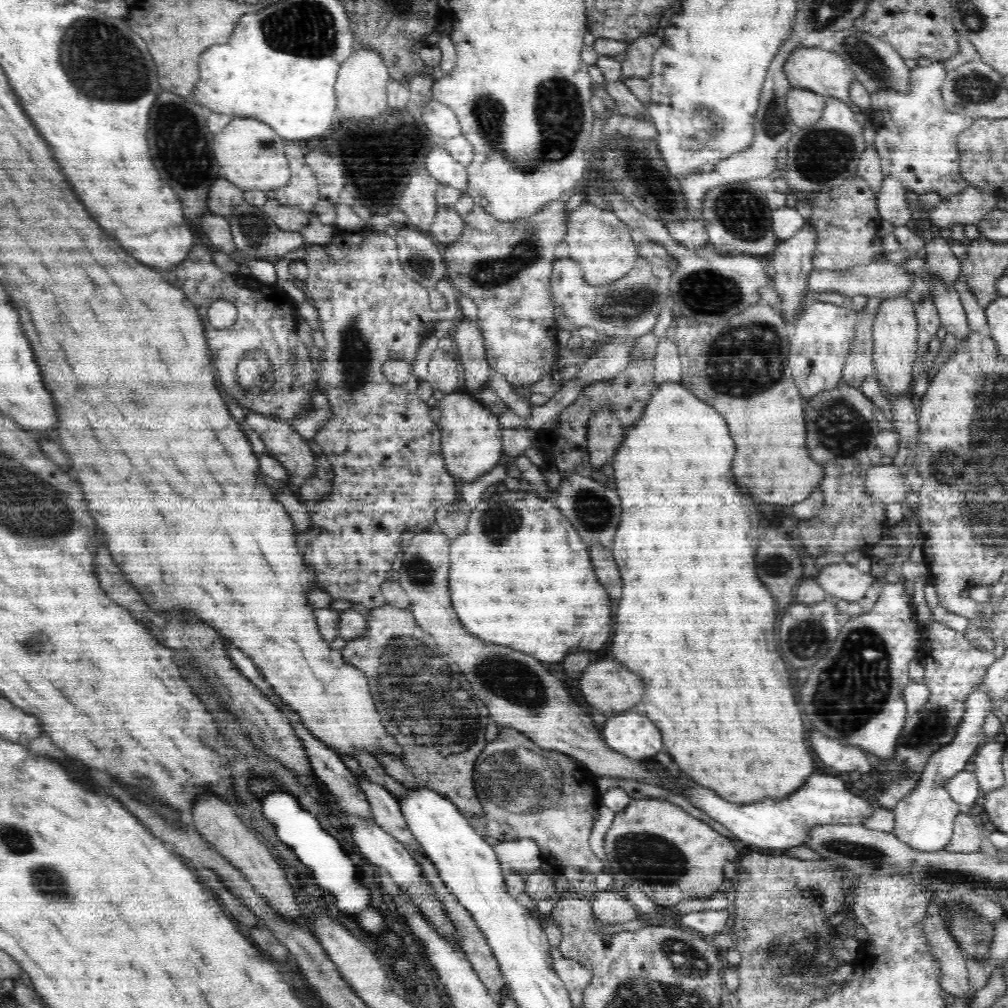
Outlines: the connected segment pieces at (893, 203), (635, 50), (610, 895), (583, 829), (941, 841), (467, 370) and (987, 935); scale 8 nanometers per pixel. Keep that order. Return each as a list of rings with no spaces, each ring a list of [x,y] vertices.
[[[885,176],[877,194],[878,216],[894,226],[904,226],[911,219],[908,203],[906,190],[899,180]]]
[[[646,34],[633,40],[625,53],[626,59],[621,63],[622,81],[632,78],[648,80],[653,71],[654,54],[662,44],[662,38],[659,38],[656,34]]]
[[[619,889],[598,891],[591,896],[591,907],[598,920],[606,924],[622,924],[641,918],[637,908],[622,895]]]
[[[502,728],[478,756],[473,777],[477,797],[485,809],[486,816],[467,819],[480,836],[492,836],[500,841],[531,838],[539,846],[542,861],[554,869],[573,866],[595,875],[604,869],[602,860],[592,852],[589,843],[593,825],[592,815],[602,803],[602,795],[596,788],[592,772],[588,772],[584,766],[574,764],[570,756],[539,748],[533,743],[532,737],[520,729]]]
[[[980,684],[964,702],[964,718],[958,726],[956,738],[938,750],[928,759],[928,764],[922,772],[918,785],[912,792],[893,808],[895,825],[891,833],[900,842],[907,844],[910,848],[915,848],[920,852],[936,852],[945,850],[946,844],[950,842],[953,834],[953,820],[962,811],[962,806],[952,800],[949,792],[944,788],[944,784],[958,774],[966,764],[972,761],[972,757],[977,752],[984,737],[984,719],[997,705],[983,691],[983,684]]]
[[[460,317],[452,340],[460,354],[460,367],[469,394],[481,392],[486,388],[492,373],[487,361],[486,345],[480,327],[468,318]]]
[[[962,901],[955,906],[942,905],[942,917],[947,931],[954,937],[967,958],[988,958],[996,921],[978,917],[976,911],[972,911],[970,905]]]

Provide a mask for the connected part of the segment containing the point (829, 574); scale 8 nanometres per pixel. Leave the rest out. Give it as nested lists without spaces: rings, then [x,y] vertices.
[[[830,564],[819,572],[814,580],[834,599],[856,602],[866,596],[868,588],[877,580],[868,573],[860,572],[855,565]]]

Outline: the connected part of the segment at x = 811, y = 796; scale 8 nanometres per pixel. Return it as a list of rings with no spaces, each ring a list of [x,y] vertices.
[[[669,769],[677,776],[679,784],[684,787],[682,795],[688,799],[688,802],[702,810],[706,816],[712,820],[720,822],[735,840],[746,846],[757,846],[757,848],[780,848],[787,849],[792,846],[805,845],[807,832],[816,825],[825,824],[855,824],[862,826],[874,812],[872,804],[868,798],[860,798],[848,792],[846,784],[836,778],[836,775],[825,774],[820,771],[817,775],[811,776],[811,779],[804,787],[794,792],[790,798],[782,802],[773,802],[773,800],[764,800],[758,803],[734,804],[724,800],[722,797],[710,792],[708,788],[692,782],[692,778],[679,770]]]

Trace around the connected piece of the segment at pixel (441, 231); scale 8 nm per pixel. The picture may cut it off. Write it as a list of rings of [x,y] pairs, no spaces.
[[[454,206],[440,207],[434,215],[428,232],[436,240],[448,245],[461,238],[464,227],[465,220]]]

